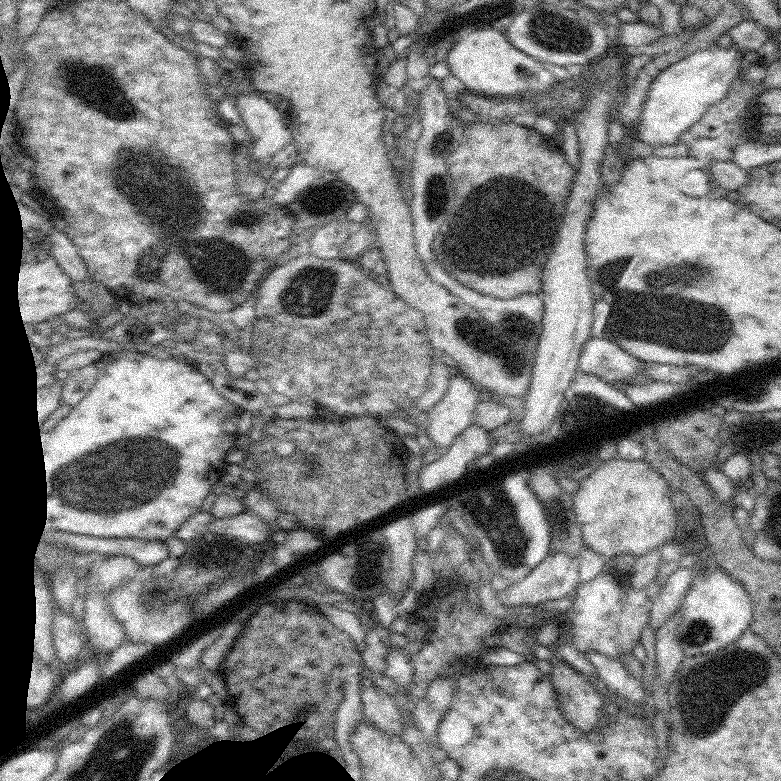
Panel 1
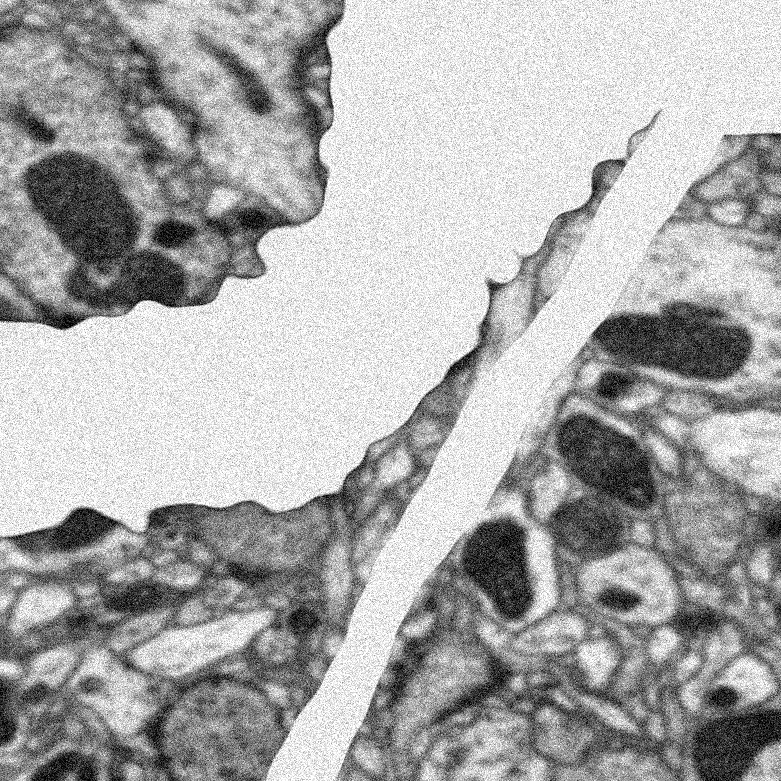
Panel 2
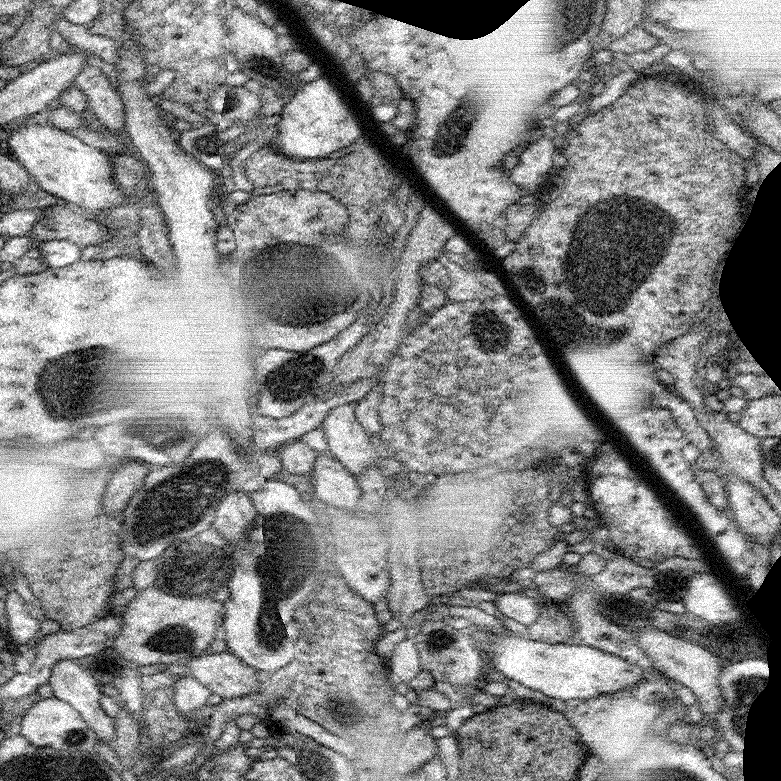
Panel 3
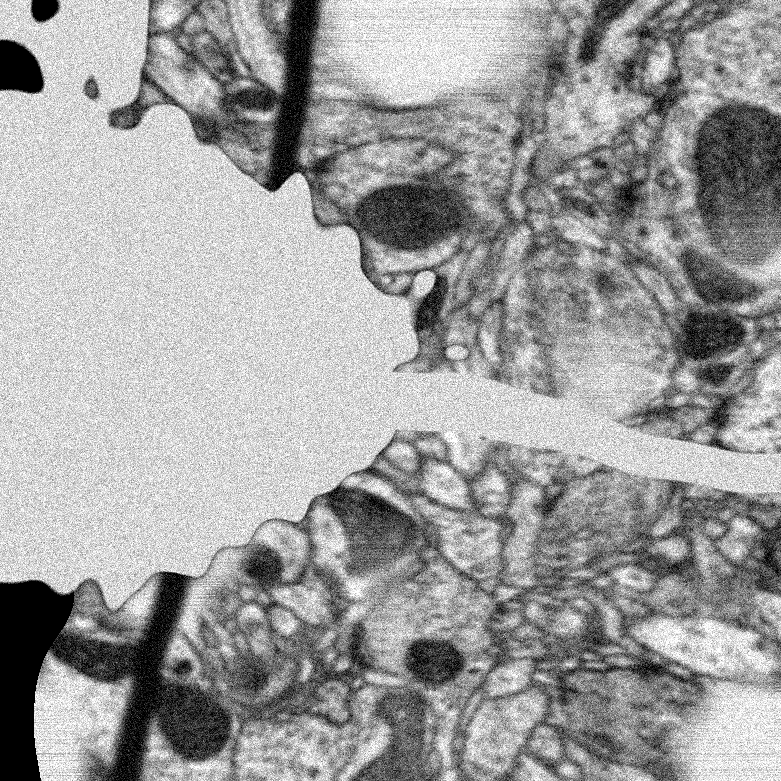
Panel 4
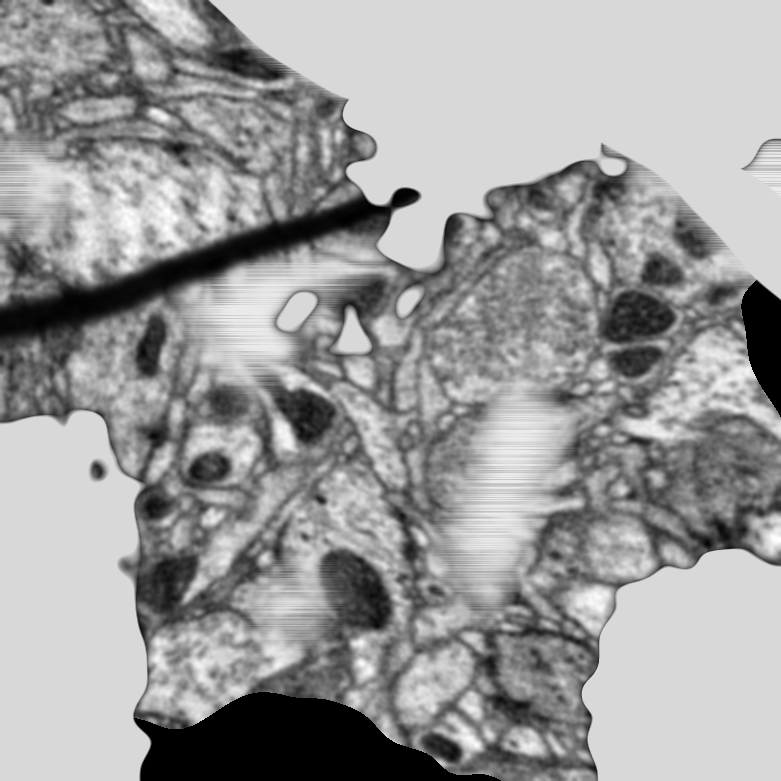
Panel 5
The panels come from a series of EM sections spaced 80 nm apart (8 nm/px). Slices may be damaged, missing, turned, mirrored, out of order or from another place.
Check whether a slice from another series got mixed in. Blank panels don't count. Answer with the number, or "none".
none

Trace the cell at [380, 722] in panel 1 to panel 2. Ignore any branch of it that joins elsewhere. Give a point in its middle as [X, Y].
[365, 752]

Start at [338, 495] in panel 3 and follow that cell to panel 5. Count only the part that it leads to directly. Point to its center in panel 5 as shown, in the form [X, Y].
[360, 366]

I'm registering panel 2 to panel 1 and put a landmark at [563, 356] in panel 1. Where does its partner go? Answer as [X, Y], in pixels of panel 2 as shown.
[546, 410]

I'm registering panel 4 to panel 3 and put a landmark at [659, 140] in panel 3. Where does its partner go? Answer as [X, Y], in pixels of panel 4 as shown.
[770, 48]

